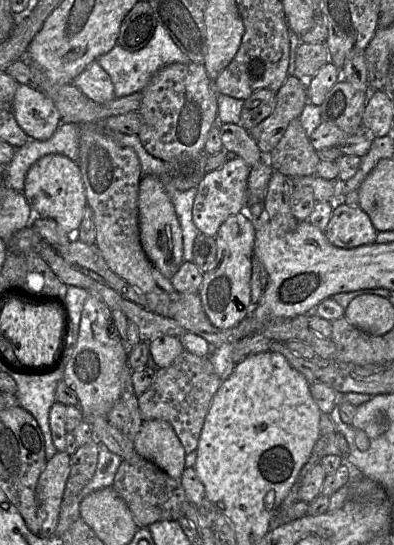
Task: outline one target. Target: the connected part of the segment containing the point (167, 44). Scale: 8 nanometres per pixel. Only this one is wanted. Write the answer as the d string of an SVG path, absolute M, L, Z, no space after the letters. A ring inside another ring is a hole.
M157 24L150 42L141 50L130 52L119 44L97 59L100 66L108 73L114 85L116 98L122 98L135 92L141 92L153 76L163 67L173 64L189 64L190 59L173 42L167 30Z

